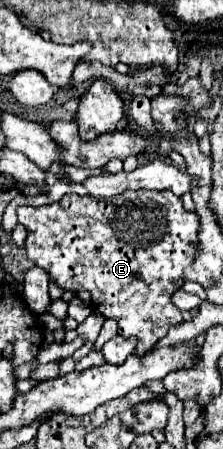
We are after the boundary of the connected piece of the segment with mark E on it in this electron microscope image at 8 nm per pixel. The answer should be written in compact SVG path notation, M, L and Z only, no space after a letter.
M154 192L154 200L150 200L150 202L152 202L154 208L148 210L148 208L136 208L136 206L126 206L126 204L124 204L124 206L112 206L112 204L106 204L106 200L102 200L102 198L92 198L92 196L66 194L60 202L54 202L54 204L48 204L48 206L40 206L40 208L34 208L34 206L20 206L20 208L16 210L18 222L28 230L28 236L26 236L26 242L24 242L24 250L26 250L28 258L30 258L36 266L44 268L44 270L50 274L50 278L54 278L54 280L58 282L60 288L64 288L64 290L68 290L68 292L88 290L88 292L92 294L92 308L94 308L96 312L100 312L104 318L116 320L116 322L118 322L118 334L120 334L122 338L134 336L134 338L138 340L138 344L136 344L136 348L134 348L134 354L136 354L136 356L144 356L146 352L150 352L150 350L156 346L156 342L168 334L168 330L170 330L172 326L176 326L176 324L182 322L182 312L172 304L172 294L184 286L184 282L186 282L184 268L192 264L196 246L198 246L198 238L196 238L196 234L198 234L198 218L196 218L194 212L186 212L186 210L184 210L182 200L180 200L176 194L170 192L170 196L168 196L168 192Z

